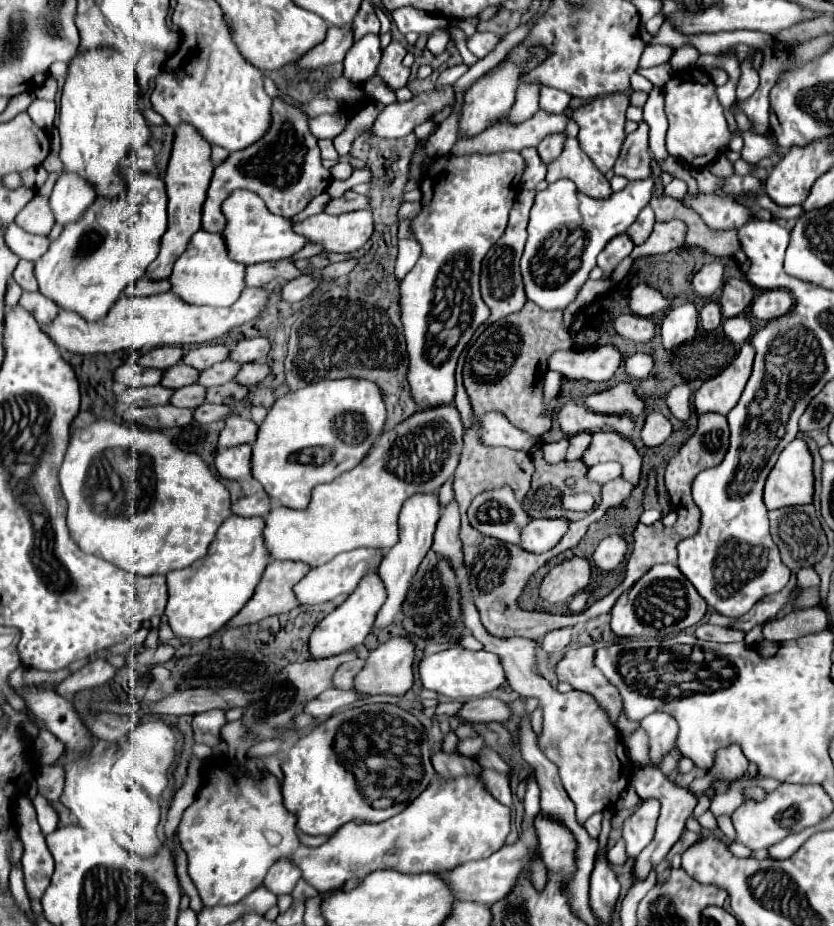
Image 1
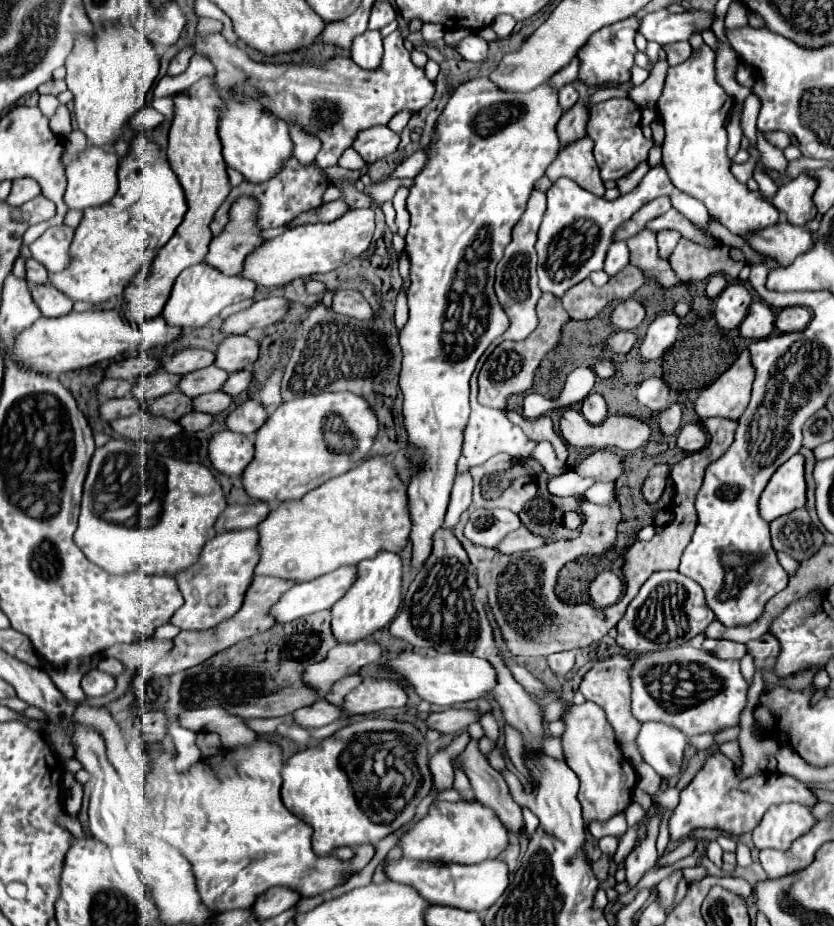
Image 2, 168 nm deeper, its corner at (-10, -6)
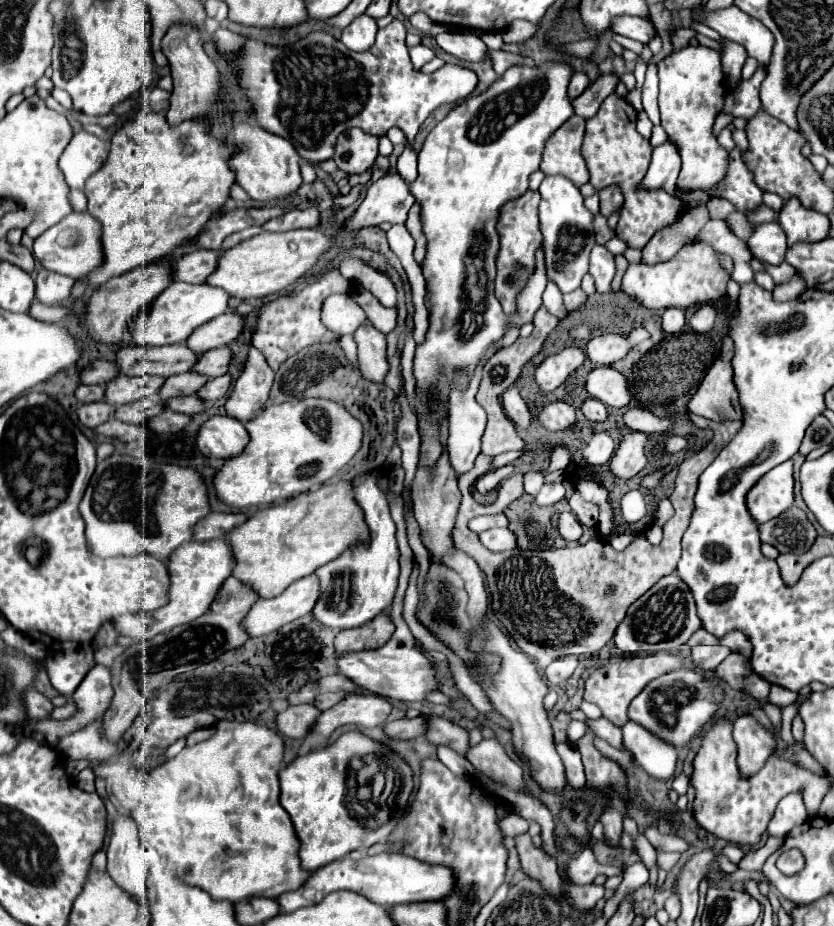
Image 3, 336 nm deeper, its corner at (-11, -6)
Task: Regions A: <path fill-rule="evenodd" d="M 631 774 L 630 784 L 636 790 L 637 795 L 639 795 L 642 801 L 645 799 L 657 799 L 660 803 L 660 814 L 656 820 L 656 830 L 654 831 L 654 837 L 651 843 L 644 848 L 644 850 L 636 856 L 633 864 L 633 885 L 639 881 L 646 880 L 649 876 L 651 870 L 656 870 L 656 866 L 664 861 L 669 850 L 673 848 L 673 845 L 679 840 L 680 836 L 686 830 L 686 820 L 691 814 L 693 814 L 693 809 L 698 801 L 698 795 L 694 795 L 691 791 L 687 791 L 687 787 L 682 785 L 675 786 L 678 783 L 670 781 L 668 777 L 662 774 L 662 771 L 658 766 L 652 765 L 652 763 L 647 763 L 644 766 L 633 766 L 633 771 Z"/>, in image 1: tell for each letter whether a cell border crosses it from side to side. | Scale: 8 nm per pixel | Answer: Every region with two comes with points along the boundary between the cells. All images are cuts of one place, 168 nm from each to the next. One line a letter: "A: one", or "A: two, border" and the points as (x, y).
A: one

